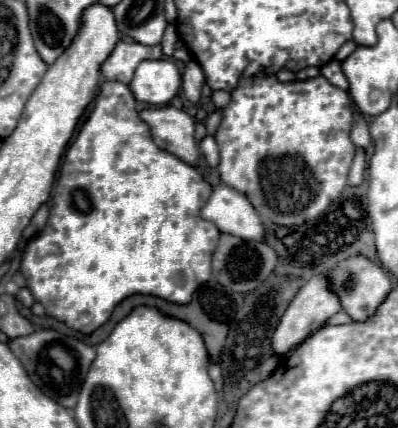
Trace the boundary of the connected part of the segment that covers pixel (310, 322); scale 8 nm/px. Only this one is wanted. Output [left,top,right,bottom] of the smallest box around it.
[271,273,341,359]

